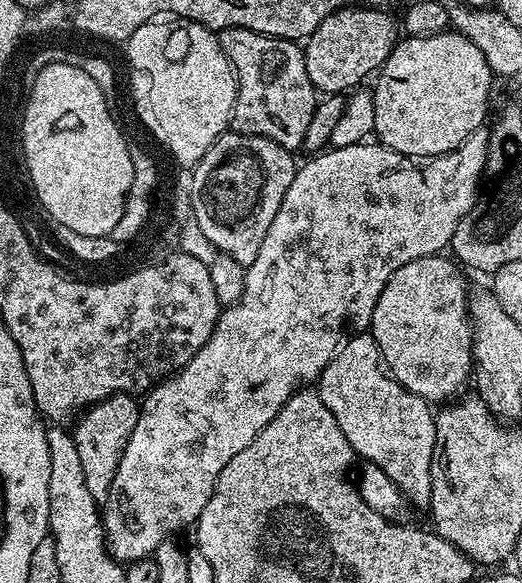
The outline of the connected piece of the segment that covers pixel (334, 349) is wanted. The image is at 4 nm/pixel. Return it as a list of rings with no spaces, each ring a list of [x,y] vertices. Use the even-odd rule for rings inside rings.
[[[480,126],[472,133],[468,133],[466,140],[464,140],[464,142],[462,142],[454,151],[449,151],[443,155],[431,155],[429,157],[418,157],[415,159],[411,158],[409,155],[396,153],[392,149],[388,149],[383,143],[367,141],[364,143],[357,143],[356,145],[330,147],[329,149],[323,150],[321,153],[315,154],[313,157],[310,157],[310,160],[308,160],[303,167],[301,164],[301,166],[295,170],[292,185],[288,185],[288,193],[284,193],[284,201],[280,201],[280,209],[277,211],[276,218],[272,221],[272,225],[268,229],[268,234],[264,236],[264,242],[260,244],[260,253],[256,253],[256,261],[252,261],[252,265],[245,268],[246,280],[244,281],[243,295],[239,297],[237,303],[227,306],[225,310],[219,314],[212,337],[208,337],[208,341],[202,346],[200,353],[196,353],[196,357],[192,357],[192,361],[188,361],[184,364],[181,371],[163,379],[161,383],[157,384],[157,386],[155,386],[153,390],[141,400],[138,420],[136,421],[136,429],[132,429],[132,437],[128,437],[128,445],[124,445],[124,453],[120,457],[120,465],[116,469],[116,477],[112,477],[112,485],[108,492],[108,498],[110,498],[110,500],[108,500],[107,503],[104,503],[104,510],[102,511],[102,528],[106,531],[106,547],[109,549],[112,558],[117,559],[118,562],[123,565],[129,565],[136,561],[140,561],[141,559],[151,558],[155,549],[162,541],[177,536],[179,534],[177,531],[184,530],[186,526],[189,528],[191,525],[197,524],[200,513],[204,513],[204,505],[208,505],[208,497],[212,497],[212,493],[216,489],[216,481],[220,477],[224,465],[228,465],[228,461],[232,461],[232,457],[236,457],[236,453],[240,453],[246,446],[252,445],[252,441],[260,433],[260,429],[264,429],[264,425],[268,425],[268,421],[272,421],[272,417],[276,417],[276,413],[280,413],[280,409],[292,398],[294,392],[309,388],[311,384],[322,376],[322,371],[325,367],[329,365],[329,363],[338,356],[338,352],[342,350],[348,338],[348,330],[346,331],[346,326],[348,326],[350,322],[354,322],[355,325],[358,326],[355,328],[358,329],[369,328],[370,322],[372,321],[372,311],[376,309],[376,301],[380,297],[380,293],[384,289],[388,277],[392,277],[392,273],[396,273],[396,269],[400,269],[400,265],[408,265],[408,261],[416,261],[420,257],[437,255],[445,252],[447,248],[449,248],[452,237],[456,233],[456,225],[460,225],[460,221],[466,216],[468,209],[472,209],[474,200],[477,199],[480,194],[480,184],[484,179],[489,144],[490,132],[485,126]]]

